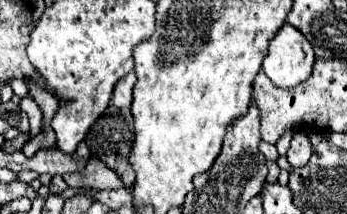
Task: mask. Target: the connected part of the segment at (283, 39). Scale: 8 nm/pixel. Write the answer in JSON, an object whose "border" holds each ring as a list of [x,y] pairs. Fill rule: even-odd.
{"border":[[[284,23],[278,35],[270,41],[264,73],[280,87],[294,87],[310,77],[314,65],[314,49],[308,39],[294,27]]]}

